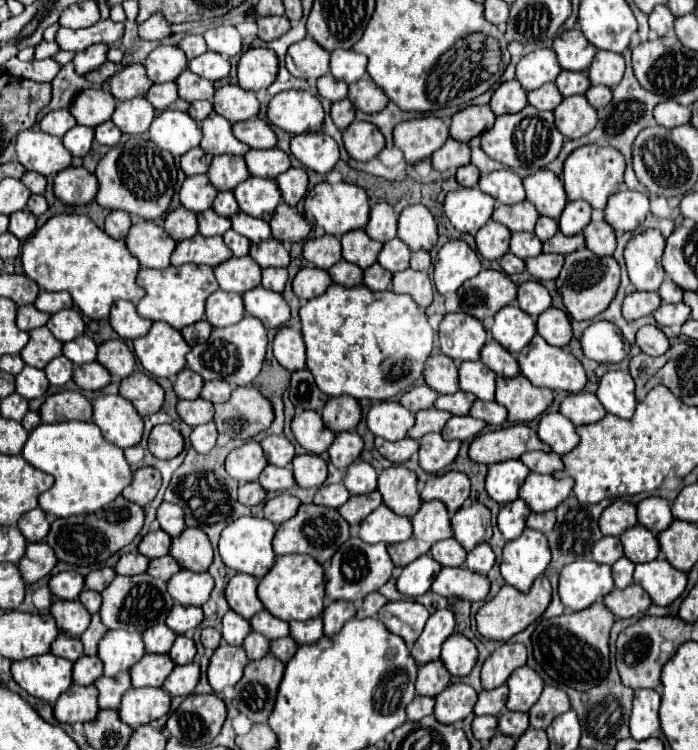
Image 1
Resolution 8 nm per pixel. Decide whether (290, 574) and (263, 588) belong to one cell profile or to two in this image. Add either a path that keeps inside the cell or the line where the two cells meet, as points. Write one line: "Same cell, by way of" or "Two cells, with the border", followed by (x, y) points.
Same cell, by way of (277, 581)

